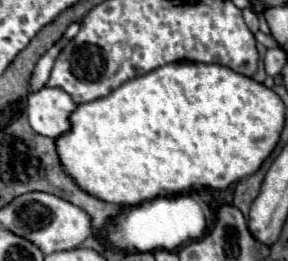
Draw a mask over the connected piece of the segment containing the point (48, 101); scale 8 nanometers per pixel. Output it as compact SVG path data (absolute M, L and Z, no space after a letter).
M43 87L39 93L31 93L27 105L33 131L51 139L59 139L71 129L69 117L75 109L77 105L69 95L65 95L65 91L49 87Z

